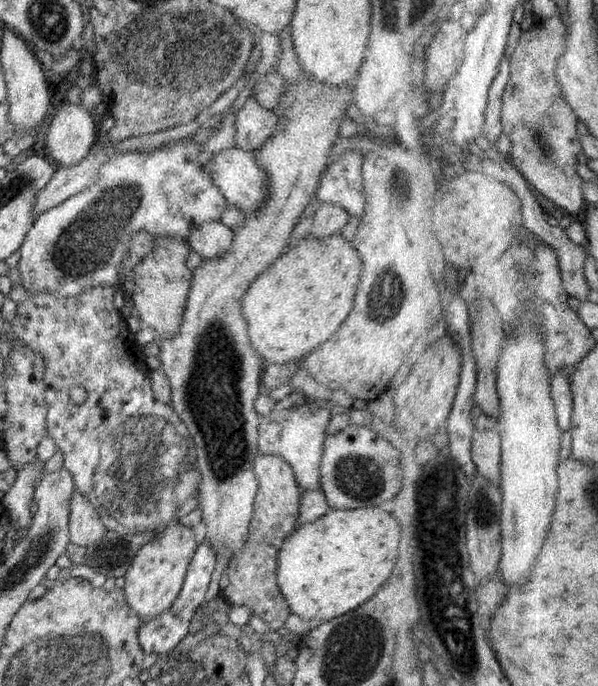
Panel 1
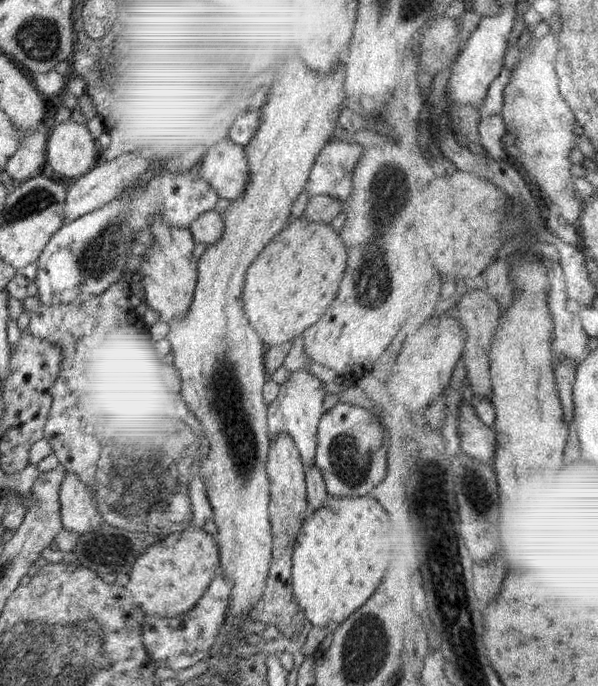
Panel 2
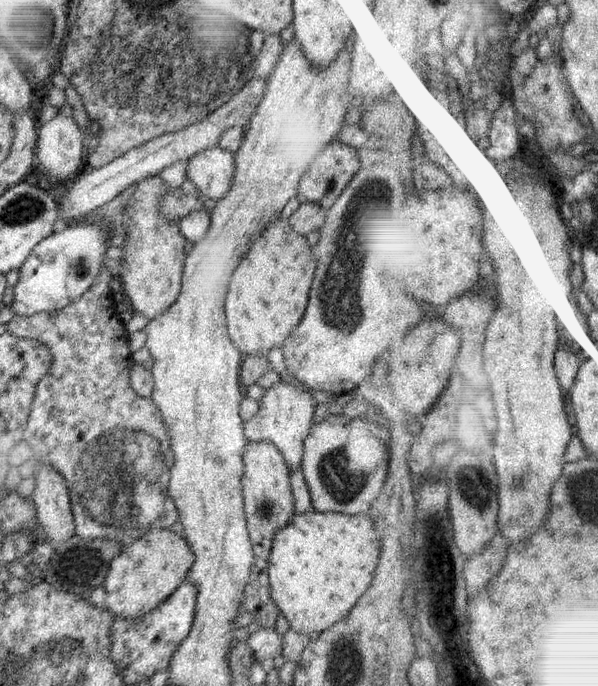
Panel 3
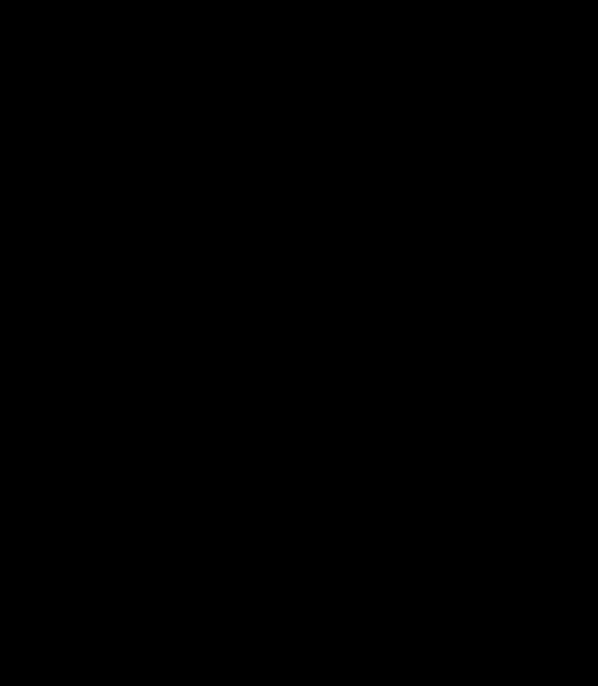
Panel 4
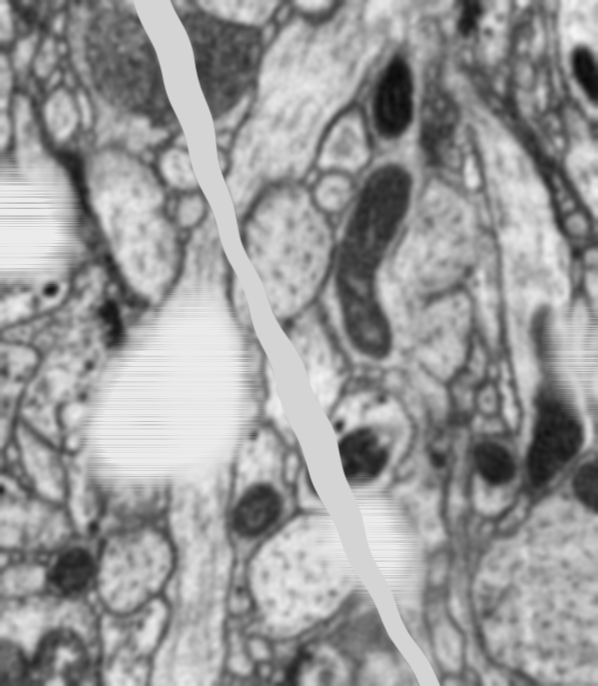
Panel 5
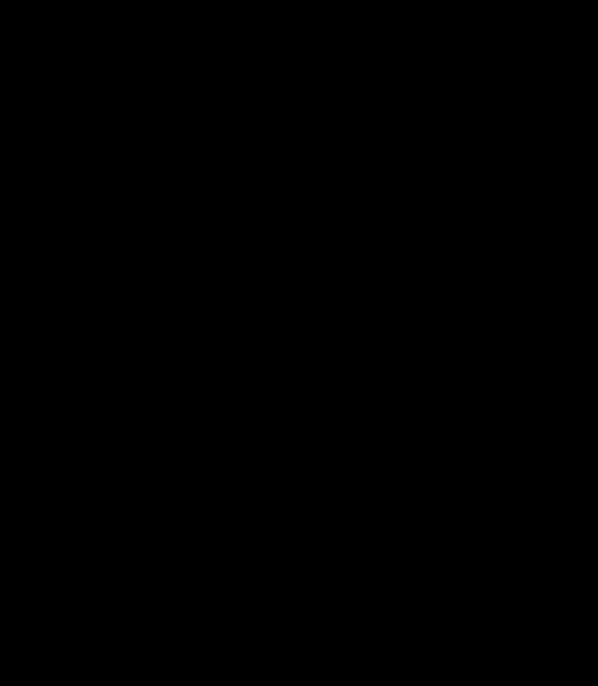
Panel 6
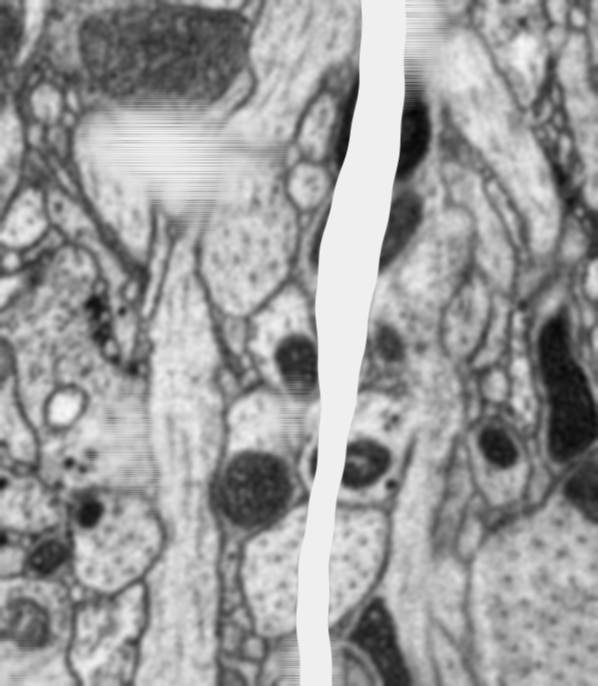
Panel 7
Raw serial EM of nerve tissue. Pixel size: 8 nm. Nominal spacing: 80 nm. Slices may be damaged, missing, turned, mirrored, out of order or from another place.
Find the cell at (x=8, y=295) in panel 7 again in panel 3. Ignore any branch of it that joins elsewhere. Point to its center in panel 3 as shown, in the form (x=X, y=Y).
(x=63, y=268)

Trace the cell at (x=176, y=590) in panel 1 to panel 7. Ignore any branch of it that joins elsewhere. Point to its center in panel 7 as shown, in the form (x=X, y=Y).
(x=115, y=536)

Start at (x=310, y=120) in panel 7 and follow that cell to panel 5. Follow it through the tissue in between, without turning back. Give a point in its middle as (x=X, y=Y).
(x=346, y=147)

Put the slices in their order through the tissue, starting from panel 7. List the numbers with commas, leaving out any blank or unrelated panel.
7, 5, 3, 2, 1

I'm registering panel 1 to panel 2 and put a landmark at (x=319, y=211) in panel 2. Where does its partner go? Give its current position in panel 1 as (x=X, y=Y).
(x=329, y=216)

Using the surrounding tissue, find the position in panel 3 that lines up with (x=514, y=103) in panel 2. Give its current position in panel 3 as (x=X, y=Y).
(x=527, y=97)

